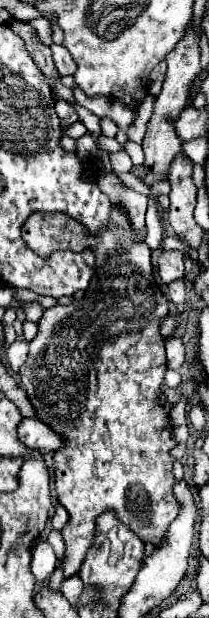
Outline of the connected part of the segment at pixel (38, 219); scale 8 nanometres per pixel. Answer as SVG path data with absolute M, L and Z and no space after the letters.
M113 207L113 227L109 227L109 231L103 231L101 235L93 237L93 235L85 235L85 227L81 227L81 223L77 223L75 219L71 219L69 215L61 215L61 213L31 213L23 225L23 241L27 243L27 247L31 247L37 255L41 257L49 257L55 251L61 249L69 249L69 251L83 251L85 247L93 247L95 255L97 255L97 275L93 277L91 287L85 291L83 299L75 299L69 305L55 305L51 309L45 309L43 317L39 319L39 333L35 335L33 341L29 341L29 357L27 361L21 365L19 369L19 379L23 389L27 391L37 415L41 417L41 421L45 421L49 427L53 427L59 435L65 435L67 445L61 451L55 451L53 455L53 467L55 467L55 489L57 489L57 497L59 503L67 509L69 513L69 521L63 527L63 541L65 541L65 561L63 561L63 571L67 575L75 575L89 551L89 547L93 545L93 535L97 529L97 517L103 515L105 511L113 511L115 517L125 523L127 527L131 527L135 531L135 535L139 535L139 539L143 539L143 543L151 543L155 549L159 545L163 545L165 537L167 537L167 527L171 525L171 521L175 519L175 515L181 511L181 503L175 499L173 495L173 483L175 477L171 473L171 463L173 459L169 457L169 449L175 447L173 439L171 439L171 419L165 413L165 409L157 403L157 395L161 393L161 385L165 379L165 369L167 369L167 361L165 361L165 337L159 333L159 325L161 319L167 317L169 313L169 301L161 295L159 285L153 279L153 265L151 265L151 251L145 243L133 243L131 241L131 227L129 221L125 217L123 211Z

